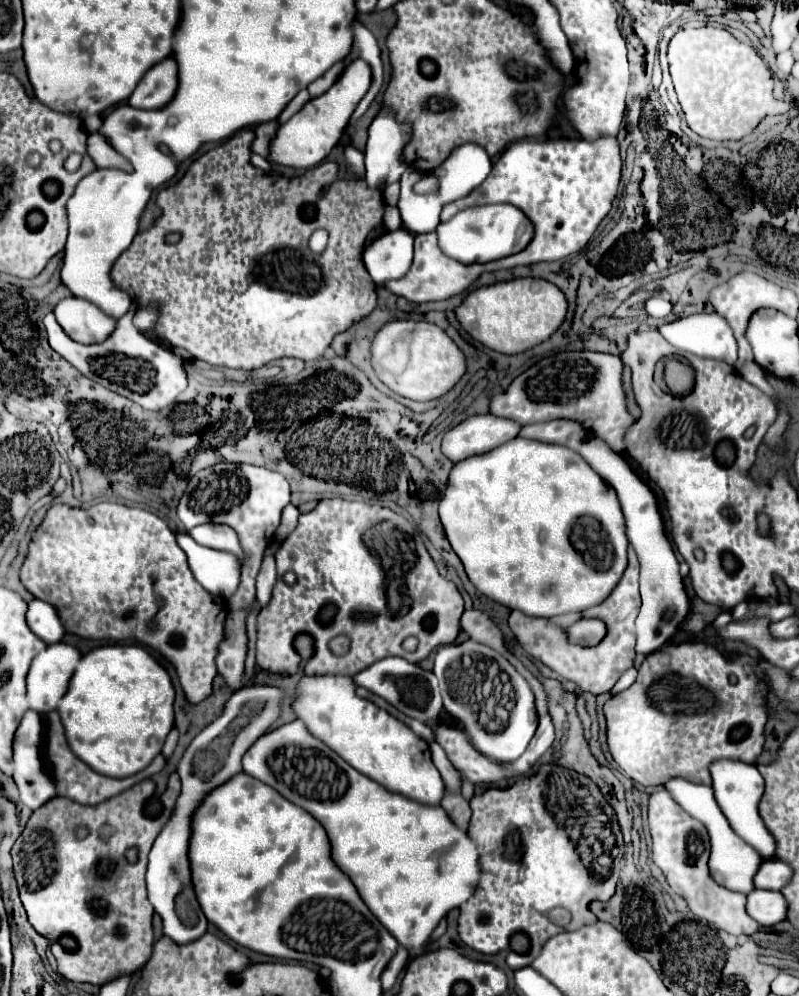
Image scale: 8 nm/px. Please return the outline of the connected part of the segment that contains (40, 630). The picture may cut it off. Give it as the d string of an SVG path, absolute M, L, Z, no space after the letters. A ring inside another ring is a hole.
M33 599L29 603L29 611L27 611L27 625L29 629L41 637L47 645L51 643L59 643L65 635L65 629L59 621L57 609L41 599Z

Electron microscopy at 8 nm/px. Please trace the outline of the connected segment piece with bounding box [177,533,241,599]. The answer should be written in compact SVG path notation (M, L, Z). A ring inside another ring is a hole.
M177 533L177 543L187 553L195 579L209 593L221 595L223 599L229 599L235 593L241 577L235 555L197 545L187 533Z

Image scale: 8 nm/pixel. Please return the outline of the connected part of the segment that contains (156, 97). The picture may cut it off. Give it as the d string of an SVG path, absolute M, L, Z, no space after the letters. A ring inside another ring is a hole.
M167 57L145 73L141 83L129 97L129 105L137 109L163 109L175 97L177 85L177 61Z

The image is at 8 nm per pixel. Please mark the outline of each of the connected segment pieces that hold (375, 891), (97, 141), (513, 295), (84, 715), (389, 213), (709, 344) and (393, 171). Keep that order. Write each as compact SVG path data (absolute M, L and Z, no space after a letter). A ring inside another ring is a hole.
M301 719L285 723L259 737L243 757L243 771L273 787L285 799L321 821L331 839L333 861L355 881L355 887L371 913L385 925L401 947L409 949L409 959L427 953L431 933L439 921L451 909L461 907L475 893L481 875L481 857L477 845L469 839L469 832L461 831L441 805L421 805L419 801L391 793L353 769L333 749L313 737ZM461 845L463 849L469 849L471 845L471 855L469 851L467 855L465 851L461 855Z
M99 133L89 135L89 155L95 161L99 169L121 169L121 171L131 171L131 165L125 157L119 157L119 153L103 139Z
M525 277L495 283L469 293L455 313L463 329L473 339L493 351L517 355L547 341L561 327L567 315L567 297L559 287L545 279Z
M109 645L99 647L81 657L75 675L69 683L69 693L59 701L59 715L65 725L65 735L73 753L93 771L109 777L131 777L143 771L159 753L169 729L175 725L173 715L173 685L169 673L139 645Z
M385 204L385 213L383 217L383 225L389 231L395 231L402 227L402 220L400 216L399 209L396 207ZM398 216L398 224L393 224L394 219Z
M699 313L699 315L691 315L691 317L683 317L677 319L669 325L661 325L659 333L677 349L681 349L681 353L695 354L694 349L715 349L715 358L707 357L709 359L717 359L725 361L731 366L734 366L737 355L737 341L733 337L731 327L727 325L727 321L723 317L719 317L717 313Z
M381 109L373 123L369 125L369 137L367 137L367 147L365 147L365 181L369 187L385 187L389 183L399 181L401 173L407 169L407 163L403 161L403 147L409 143L411 137L411 125L409 123L399 123L391 109Z

